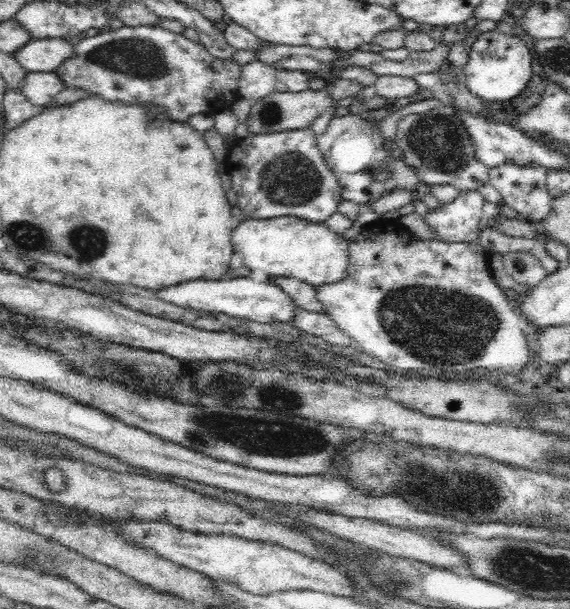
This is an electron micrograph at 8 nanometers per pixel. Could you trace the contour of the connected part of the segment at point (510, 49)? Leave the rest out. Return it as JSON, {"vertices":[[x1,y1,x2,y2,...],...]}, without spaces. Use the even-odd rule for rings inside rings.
{"vertices":[[491,30,475,36,475,44,469,50,469,60,463,68,467,90,485,102,511,102,531,82,531,52,519,36,501,34]]}

